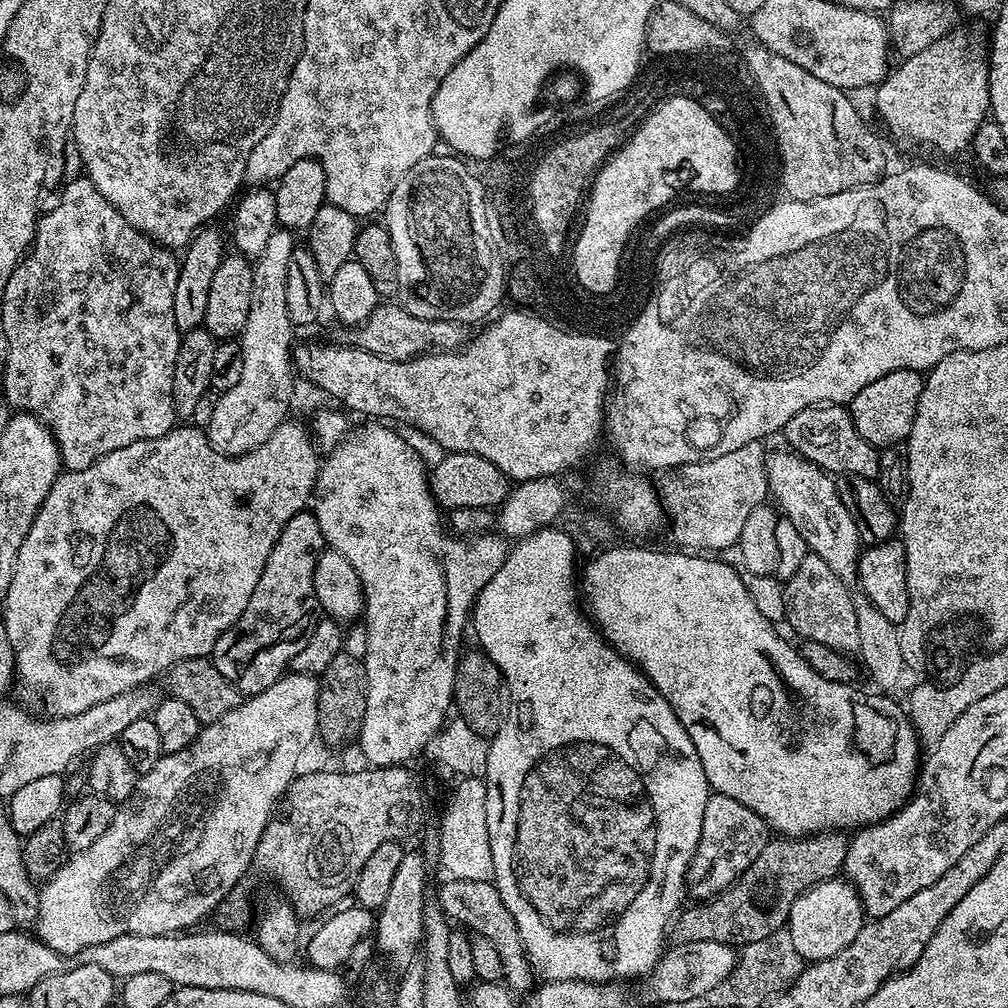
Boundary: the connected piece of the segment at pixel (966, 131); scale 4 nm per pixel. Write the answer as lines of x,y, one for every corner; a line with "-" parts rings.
953,30
934,46
903,57
900,65
875,85
876,112
900,140
929,144
952,156
971,145
975,132
990,116
990,86
986,40
976,32

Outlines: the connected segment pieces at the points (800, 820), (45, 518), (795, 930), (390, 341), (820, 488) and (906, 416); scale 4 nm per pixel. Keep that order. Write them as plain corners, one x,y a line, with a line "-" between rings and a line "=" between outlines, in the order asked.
608,548
600,552
588,565
582,568
582,592
588,595
586,612
600,629
605,640
628,657
652,685
659,690
662,698
674,710
678,722
690,734
690,742
698,750
698,758
702,758
702,770
706,770
708,787
712,792
726,794
726,798
738,798
742,806
750,806
754,814
758,814
767,822
773,833
785,836
814,836
817,832
833,830
859,830
870,824
880,824
890,818
896,811
904,807
912,799
918,783
918,765
922,760
922,745
916,738
916,731
903,707
900,708
888,694
867,696
856,684
827,681
815,672
801,656
776,633
777,625
768,620
758,606
754,606
754,598
742,586
742,578
723,559
713,558
708,554
685,554
683,551
659,552
656,548
=
285,419
277,426
262,446
241,456
227,456
218,451
203,427
174,426
162,434
162,438
130,442
130,446
106,454
86,466
86,470
64,470
56,477
22,542
22,550
18,550
14,578
10,578
10,590
6,590
6,598
2,601
2,623
16,655
15,675
19,687
24,687
30,699
40,699
45,717
82,714
82,710
90,710
90,706
98,706
98,702
106,702
106,698
147,685
156,675
166,673
183,659
207,657
218,638
242,618
242,610
246,610
246,602
250,602
250,594
254,594
254,586
258,586
258,578
266,566
266,558
270,558
270,550
274,550
274,542
278,542
286,522
309,507
316,479
320,476
322,456
319,456
314,437
305,425
303,428
292,419
=
835,878
814,885
797,898
789,910
786,929
790,938
793,939
796,954
800,955
805,962
815,962
838,954
838,950
846,950
846,946
850,946
850,942
854,942
854,938
858,938
858,930
862,930
864,923
866,923
866,913
855,886
848,883
847,879
=
384,302
372,311
370,318
348,336
347,343
387,360
412,360
430,352
455,352
464,347
470,332
458,321
432,321
407,312
399,303
=
791,450
776,452
764,461
768,475
768,490
771,499
780,503
779,509
797,527
802,538
806,539
809,551
830,567
844,584
857,583
857,566
862,551
862,541
858,534
854,518
838,497
835,479
823,468
810,463
804,456
=
894,370
890,374
882,374
878,382
870,382
870,386
858,390
850,405
852,421
858,434
862,434
866,442
876,445
880,450
888,445
907,441
923,389
924,376
921,373
914,370

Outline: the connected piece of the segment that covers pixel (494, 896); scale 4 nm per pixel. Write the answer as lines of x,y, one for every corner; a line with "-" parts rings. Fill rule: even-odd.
456,878
445,879
445,883
436,894
436,904
445,916
453,923
460,922
463,927
471,928
475,935
488,938
497,947
502,956
502,968
505,985
510,990
523,994
531,991
536,982
536,975
529,964
528,956
522,946
521,936
518,934
517,923
510,915
510,910
501,900
501,894
493,881
462,880

